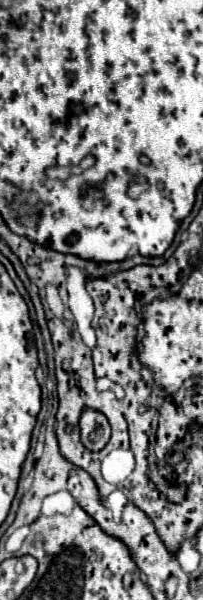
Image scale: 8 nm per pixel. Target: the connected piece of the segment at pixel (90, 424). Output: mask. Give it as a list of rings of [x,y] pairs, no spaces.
[[[86,409],[82,413],[80,431],[82,431],[82,443],[88,451],[100,451],[110,439],[108,419],[102,413],[96,413],[94,409]]]

